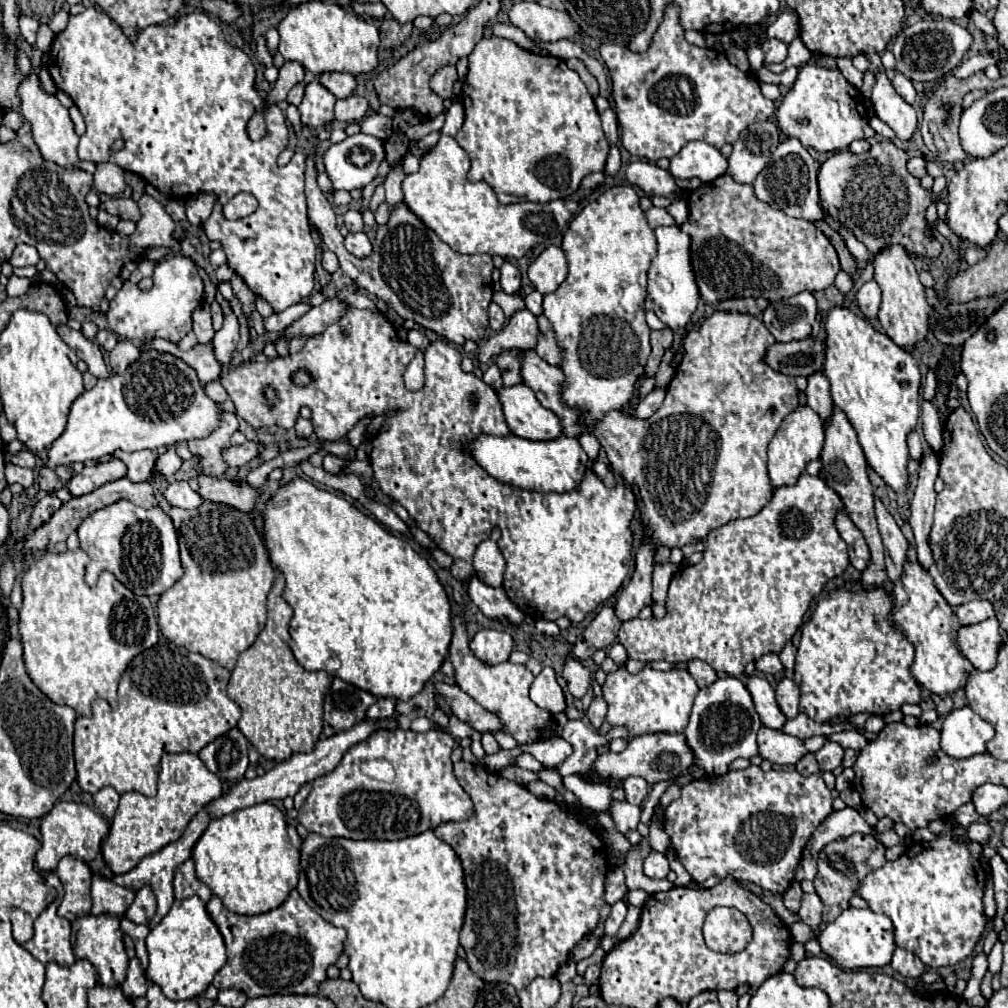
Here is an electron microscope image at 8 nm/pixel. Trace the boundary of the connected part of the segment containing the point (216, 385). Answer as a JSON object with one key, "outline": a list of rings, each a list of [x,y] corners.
{"outline":[[[209,382],[207,386],[205,386],[205,394],[213,400],[213,402],[217,402],[217,404],[223,404],[229,396],[227,396],[227,390],[223,390],[223,384],[221,382]]]}

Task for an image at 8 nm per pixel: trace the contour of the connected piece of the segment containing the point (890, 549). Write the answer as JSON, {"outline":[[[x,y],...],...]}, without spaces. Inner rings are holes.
{"outline":[[[881,500],[875,502],[875,514],[877,514],[879,532],[881,532],[881,538],[883,538],[887,576],[889,576],[889,582],[895,584],[903,576],[903,566],[907,562],[909,544],[907,544],[901,528],[895,524],[891,514],[887,512],[887,508],[881,504]]]}

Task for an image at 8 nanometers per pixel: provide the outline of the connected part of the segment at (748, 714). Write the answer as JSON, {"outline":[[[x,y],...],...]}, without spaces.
{"outline":[[[725,676],[699,690],[683,736],[687,746],[691,746],[691,752],[695,754],[695,764],[699,764],[709,776],[723,776],[727,774],[733,760],[753,758],[757,754],[755,738],[759,728],[761,720],[745,682],[733,676]]]}

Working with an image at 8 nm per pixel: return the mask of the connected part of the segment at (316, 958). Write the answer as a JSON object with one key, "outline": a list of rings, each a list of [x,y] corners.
{"outline":[[[297,890],[289,894],[289,898],[275,910],[255,916],[241,916],[235,912],[229,912],[223,902],[217,896],[211,896],[207,902],[207,912],[211,920],[217,924],[225,946],[227,946],[227,964],[215,974],[213,986],[217,990],[221,988],[235,988],[247,994],[247,998],[257,996],[271,996],[271,994],[317,994],[319,984],[327,978],[325,972],[331,964],[335,964],[343,952],[345,942],[345,930],[337,928],[329,922],[325,922],[315,910],[303,902]]]}

